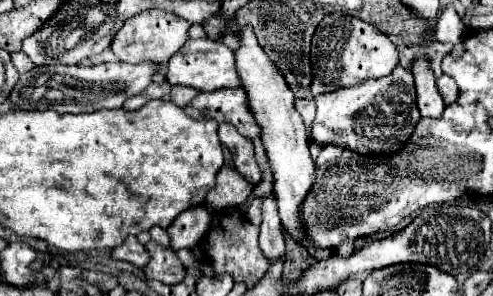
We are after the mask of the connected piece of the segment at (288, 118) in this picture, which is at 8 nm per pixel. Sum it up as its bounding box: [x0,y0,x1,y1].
[234,26,316,238]

